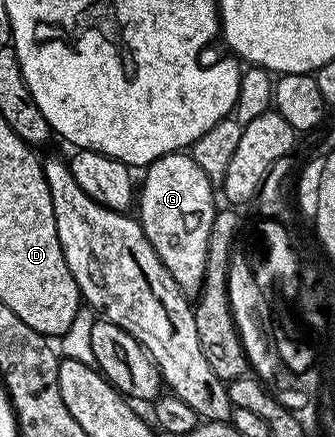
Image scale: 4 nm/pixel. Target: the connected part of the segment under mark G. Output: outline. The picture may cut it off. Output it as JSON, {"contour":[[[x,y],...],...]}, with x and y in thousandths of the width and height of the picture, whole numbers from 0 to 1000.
{"contour":[[[567,350],[496,352],[436,382],[409,435],[409,501],[445,558],[558,677],[603,666],[624,531],[648,487],[636,419],[573,366]]]}

